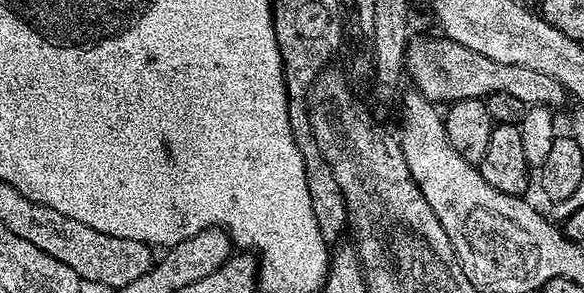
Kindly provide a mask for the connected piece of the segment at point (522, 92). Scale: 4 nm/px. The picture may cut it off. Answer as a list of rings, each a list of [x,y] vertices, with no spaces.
[[[411,38],[406,49],[405,74],[413,86],[425,99],[435,105],[449,105],[461,99],[485,100],[492,93],[509,93],[517,97],[521,103],[531,107],[542,106],[558,109],[568,99],[565,89],[548,73],[539,73],[537,69],[527,69],[524,65],[503,65],[500,61],[492,61],[492,57],[484,57],[484,53],[476,53],[464,45],[454,43],[451,39]]]

